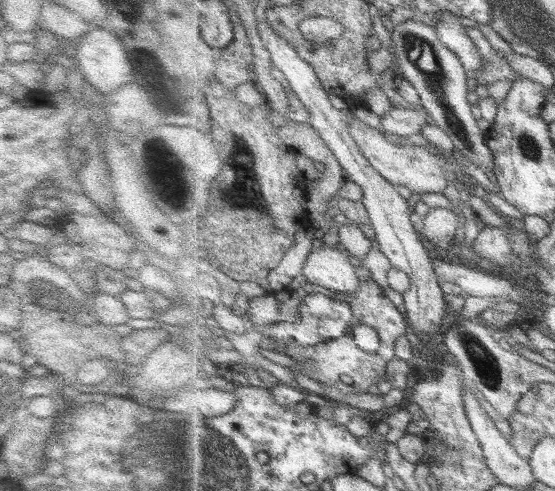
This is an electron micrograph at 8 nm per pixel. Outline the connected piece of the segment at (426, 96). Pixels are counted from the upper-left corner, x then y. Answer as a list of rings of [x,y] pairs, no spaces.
[[[413,19],[407,20],[407,22],[403,22],[403,24],[395,27],[392,36],[396,47],[396,54],[401,59],[401,71],[399,73],[419,92],[421,105],[429,110],[436,124],[441,126],[453,138],[456,150],[461,153],[466,162],[475,163],[486,174],[489,174],[491,169],[496,171],[496,155],[489,144],[489,132],[485,132],[480,127],[480,120],[477,120],[475,114],[473,114],[472,105],[469,103],[469,91],[471,90],[467,86],[469,84],[467,82],[467,76],[469,74],[467,74],[467,70],[461,63],[459,56],[440,42],[435,25],[429,25],[425,22],[419,22]]]

